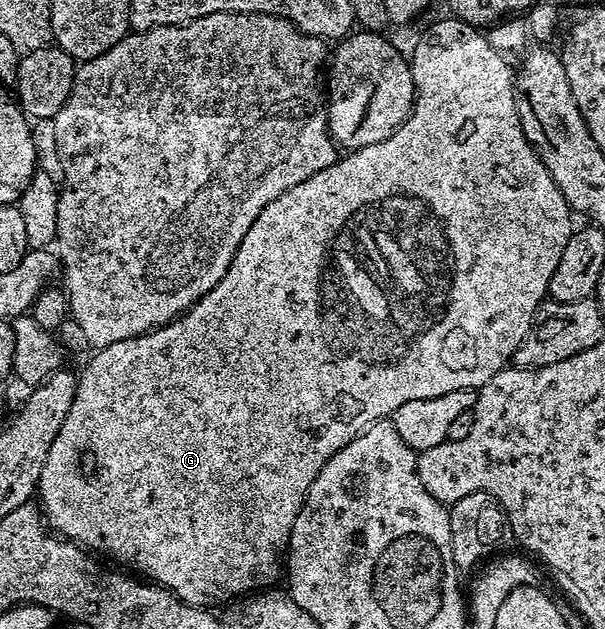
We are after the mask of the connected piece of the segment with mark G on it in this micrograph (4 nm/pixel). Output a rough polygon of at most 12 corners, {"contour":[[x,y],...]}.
{"contour":[[487,34],[99,348],[53,532],[271,588],[338,449],[479,389],[574,212]]}

